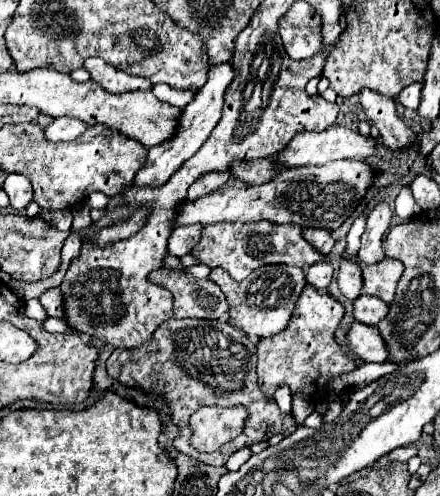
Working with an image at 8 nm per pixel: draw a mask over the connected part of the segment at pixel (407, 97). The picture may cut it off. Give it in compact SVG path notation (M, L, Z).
M415 82L415 84L409 84L407 88L403 88L397 96L397 102L409 110L417 110L419 106L419 100L421 100L421 88L423 88L423 82Z

